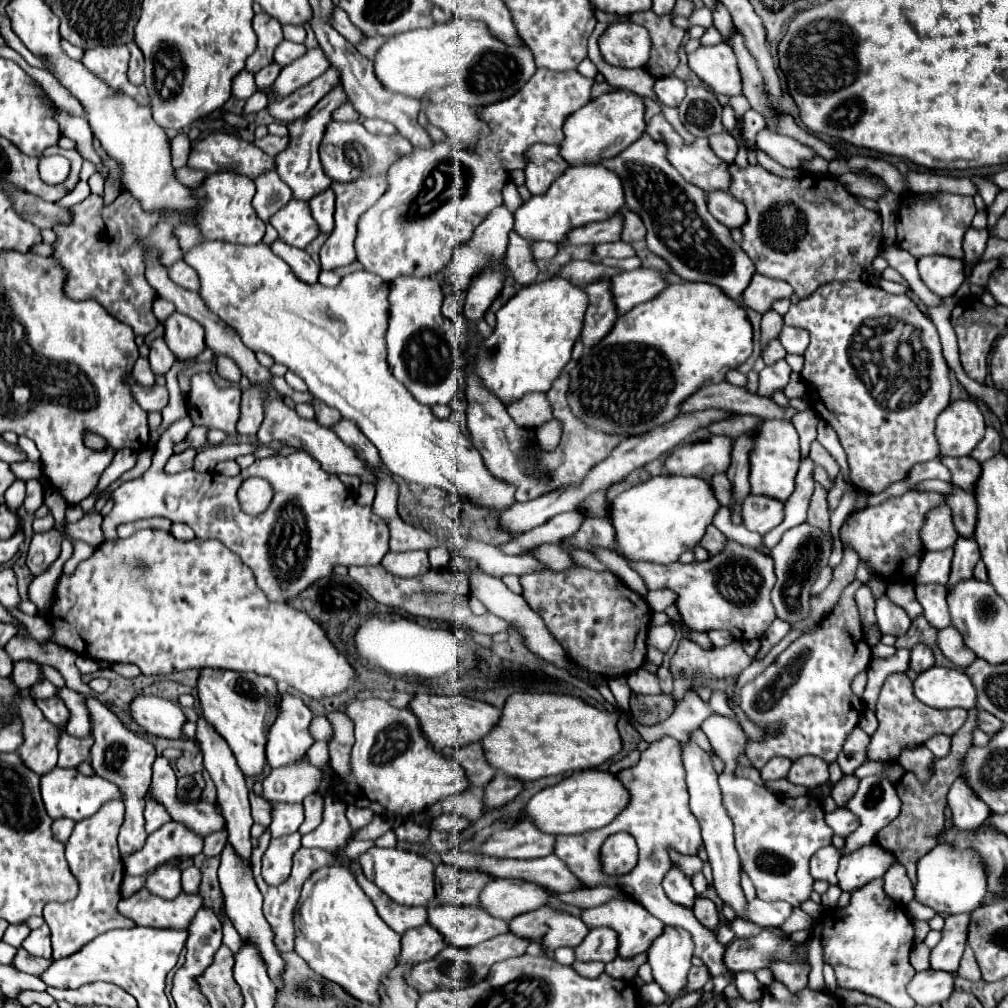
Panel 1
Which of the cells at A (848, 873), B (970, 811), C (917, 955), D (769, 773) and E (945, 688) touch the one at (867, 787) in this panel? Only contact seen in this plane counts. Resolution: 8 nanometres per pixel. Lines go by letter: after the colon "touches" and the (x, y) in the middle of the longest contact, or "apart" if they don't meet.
A: touches (858, 848)
B: apart
C: apart
D: apart
E: apart

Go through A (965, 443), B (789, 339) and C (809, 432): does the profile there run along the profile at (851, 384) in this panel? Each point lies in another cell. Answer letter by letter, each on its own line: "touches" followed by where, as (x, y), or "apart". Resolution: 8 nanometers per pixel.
A: touches (935, 425)
B: touches (806, 331)
C: touches (815, 413)

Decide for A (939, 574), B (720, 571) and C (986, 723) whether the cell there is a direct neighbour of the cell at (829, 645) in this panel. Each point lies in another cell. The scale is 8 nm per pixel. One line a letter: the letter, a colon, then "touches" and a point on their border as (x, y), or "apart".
A: apart
B: apart
C: apart

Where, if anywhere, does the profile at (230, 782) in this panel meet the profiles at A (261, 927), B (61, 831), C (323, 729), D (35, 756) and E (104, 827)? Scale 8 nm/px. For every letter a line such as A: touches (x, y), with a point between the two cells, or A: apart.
A: touches (237, 851)
B: apart
C: apart
D: apart
E: apart

